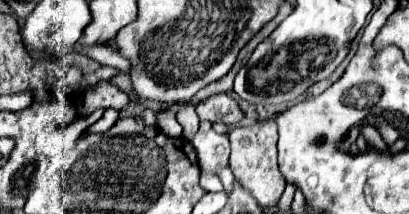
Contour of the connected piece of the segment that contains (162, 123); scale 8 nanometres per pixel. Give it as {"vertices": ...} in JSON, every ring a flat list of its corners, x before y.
{"vertices":[[159,109,155,111,155,117,159,121,159,129,165,133,165,135,171,135,171,137,181,137,181,125,177,123,177,119,173,115,159,115]]}

